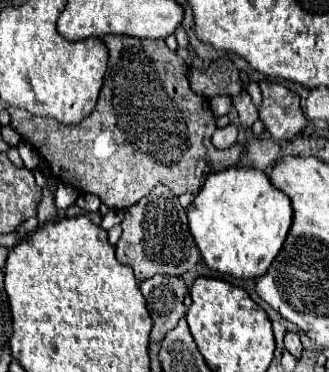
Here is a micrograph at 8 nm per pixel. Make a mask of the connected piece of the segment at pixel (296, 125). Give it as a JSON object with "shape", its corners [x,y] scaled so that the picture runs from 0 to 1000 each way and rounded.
{"shape":[[[793,218],[799,277],[787,288],[793,325],[836,379],[884,379],[927,347],[927,315],[909,288],[909,255],[860,234],[854,223]]]}

